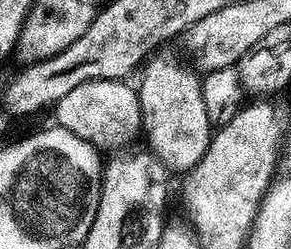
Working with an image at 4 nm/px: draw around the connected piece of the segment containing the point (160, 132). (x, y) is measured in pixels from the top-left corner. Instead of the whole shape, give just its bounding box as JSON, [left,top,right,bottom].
[137,61,213,175]

